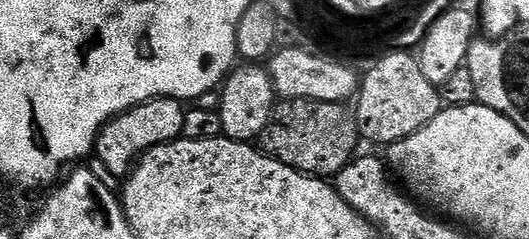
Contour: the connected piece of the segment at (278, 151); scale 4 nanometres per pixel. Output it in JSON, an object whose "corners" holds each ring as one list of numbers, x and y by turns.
{"corners":[[282,100,277,103,270,123,262,133,260,146,271,158,280,160,301,174,333,179,355,157,360,135,358,121,341,102]]}

